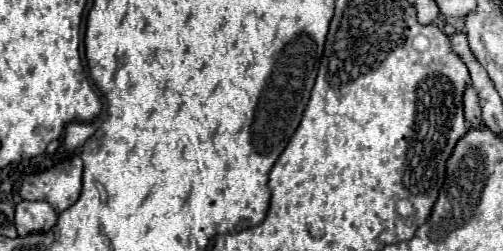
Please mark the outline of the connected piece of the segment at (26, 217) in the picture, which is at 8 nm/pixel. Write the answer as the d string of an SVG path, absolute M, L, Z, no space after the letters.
M20 201L16 205L16 231L18 235L30 235L34 231L50 231L58 215L44 201Z

